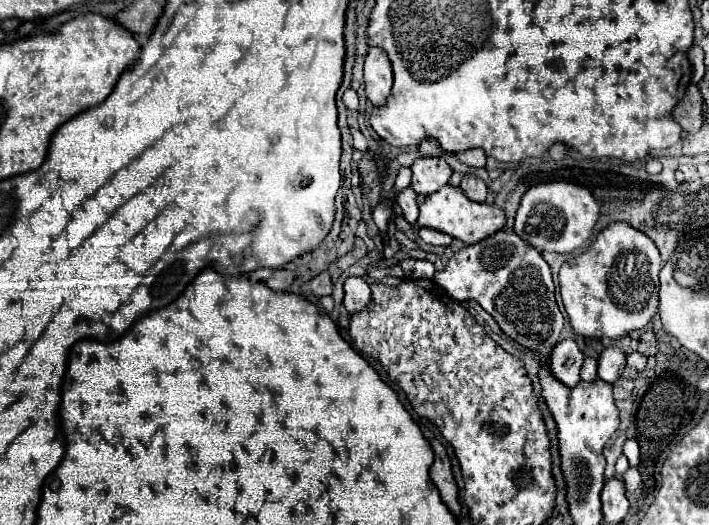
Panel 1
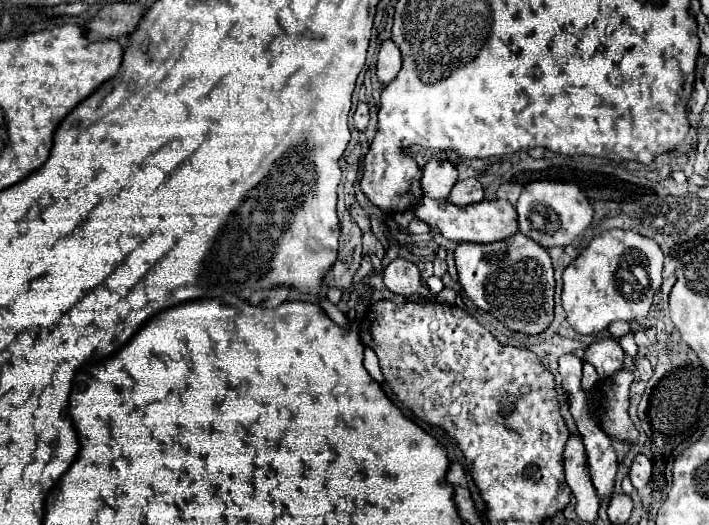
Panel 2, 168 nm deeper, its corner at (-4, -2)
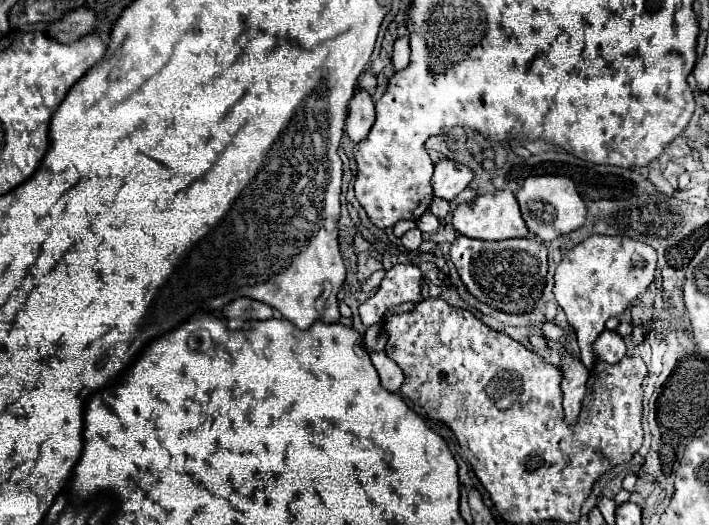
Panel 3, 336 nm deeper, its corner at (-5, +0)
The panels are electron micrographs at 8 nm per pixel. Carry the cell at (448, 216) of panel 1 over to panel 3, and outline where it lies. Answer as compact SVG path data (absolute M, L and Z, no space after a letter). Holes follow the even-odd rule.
M510 190L482 194L482 196L476 196L472 202L460 204L454 210L452 224L462 236L478 238L478 240L510 240L510 238L528 238L530 236L530 230L520 216L516 196Z

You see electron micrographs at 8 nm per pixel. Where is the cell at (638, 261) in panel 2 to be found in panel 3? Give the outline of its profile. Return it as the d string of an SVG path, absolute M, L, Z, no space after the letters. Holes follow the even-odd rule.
M590 236L582 244L574 246L566 252L564 260L558 264L554 274L554 298L560 304L560 308L566 314L566 320L578 334L578 346L582 350L582 362L588 370L594 368L592 360L592 342L602 334L604 322L612 316L620 316L632 300L636 300L640 294L646 292L646 288L652 284L656 272L656 250L648 244L642 244L632 238L622 236Z

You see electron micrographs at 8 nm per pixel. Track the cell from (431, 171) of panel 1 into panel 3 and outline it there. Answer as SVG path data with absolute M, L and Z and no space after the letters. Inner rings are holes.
M440 160L434 166L434 174L432 174L432 188L434 188L434 196L442 198L442 200L454 200L472 180L472 170L464 164L456 164L452 160Z

